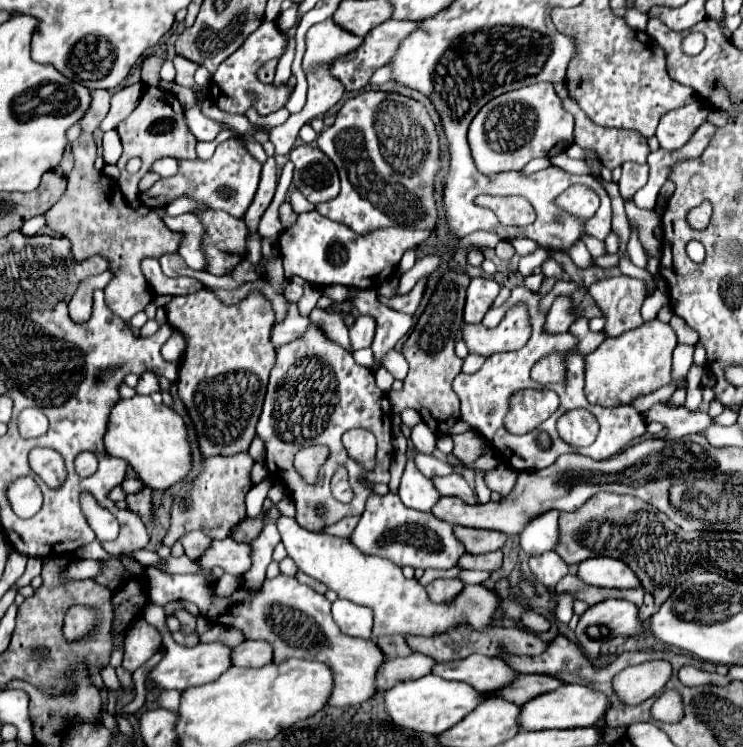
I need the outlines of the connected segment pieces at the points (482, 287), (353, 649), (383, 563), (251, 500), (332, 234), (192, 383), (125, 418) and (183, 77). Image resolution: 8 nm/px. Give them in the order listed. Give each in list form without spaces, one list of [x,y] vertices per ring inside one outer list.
[[[473,277],[467,291],[467,301],[465,301],[465,313],[463,313],[465,323],[481,323],[483,315],[491,307],[499,289],[501,289],[499,283],[493,279]]]
[[[149,567],[145,575],[149,601],[153,604],[164,606],[175,601],[195,603],[209,623],[237,627],[245,633],[245,639],[267,639],[273,643],[273,661],[299,657],[325,663],[335,677],[335,689],[329,697],[329,705],[351,707],[375,697],[375,677],[387,659],[383,657],[377,641],[373,637],[361,639],[341,633],[331,619],[331,603],[327,597],[315,593],[307,585],[301,585],[295,577],[279,575],[275,579],[267,579],[259,593],[249,593],[247,589],[239,587],[229,599],[219,599],[213,595],[213,583],[201,575],[173,575],[155,567]]]
[[[281,515],[277,519],[277,529],[281,533],[281,541],[287,549],[287,555],[295,561],[299,571],[311,575],[313,579],[325,583],[333,589],[341,599],[353,601],[357,605],[371,607],[375,613],[373,637],[381,635],[421,635],[431,637],[439,633],[447,633],[455,627],[473,627],[483,633],[487,627],[493,627],[503,619],[503,601],[495,589],[485,585],[467,583],[463,591],[445,603],[433,603],[427,597],[425,587],[413,577],[405,579],[401,567],[383,557],[365,557],[351,545],[349,539],[333,537],[327,533],[311,533],[291,517]]]
[[[269,479],[261,481],[259,485],[255,485],[245,497],[246,504],[246,516],[251,519],[251,517],[257,517],[263,509],[263,501],[267,497],[267,491],[269,491]]]
[[[307,211],[297,217],[293,227],[285,229],[279,235],[279,251],[287,281],[299,277],[307,283],[315,283],[321,287],[339,283],[355,289],[377,289],[384,279],[387,280],[389,275],[395,273],[403,253],[421,245],[423,239],[427,239],[427,235],[431,235],[431,231],[387,227],[359,237],[343,223],[321,217],[317,211]]]
[[[199,289],[167,303],[167,321],[187,337],[187,351],[181,359],[179,371],[179,399],[185,403],[195,423],[201,455],[215,457],[247,451],[255,437],[255,425],[263,407],[269,373],[275,367],[275,347],[271,345],[275,313],[271,303],[261,293],[251,293],[237,305],[223,305],[211,291]]]
[[[147,395],[121,399],[111,409],[105,447],[109,455],[125,459],[153,491],[165,491],[181,483],[193,469],[191,445],[187,439],[187,425],[183,417],[165,405],[155,405]]]
[[[179,55],[173,57],[173,65],[175,65],[175,69],[177,69],[175,81],[177,81],[179,85],[185,85],[185,87],[197,87],[195,81],[193,81],[193,73],[195,73],[195,69],[197,69],[199,65],[195,65],[193,61],[187,61],[185,57],[179,57]]]

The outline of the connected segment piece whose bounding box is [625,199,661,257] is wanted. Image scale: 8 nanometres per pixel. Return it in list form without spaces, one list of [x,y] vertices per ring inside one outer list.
[[[625,199],[625,211],[631,223],[637,223],[639,227],[639,239],[641,245],[655,257],[661,257],[661,241],[653,237],[653,229],[659,225],[659,215],[655,211],[639,209],[631,199]]]

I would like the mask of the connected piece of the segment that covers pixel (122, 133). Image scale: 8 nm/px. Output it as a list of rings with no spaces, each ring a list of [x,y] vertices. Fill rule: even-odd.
[[[149,87],[143,91],[139,105],[135,107],[135,111],[123,119],[117,127],[117,133],[121,137],[123,152],[117,167],[121,171],[121,177],[117,179],[123,195],[127,201],[137,201],[139,199],[139,181],[145,173],[149,173],[151,165],[163,157],[175,157],[175,159],[197,159],[197,139],[195,135],[189,131],[187,121],[185,121],[185,111],[181,107],[181,103],[177,101],[177,97],[169,91],[163,91],[161,87]],[[131,157],[139,157],[143,161],[141,171],[135,175],[129,175],[125,171],[125,163]]]

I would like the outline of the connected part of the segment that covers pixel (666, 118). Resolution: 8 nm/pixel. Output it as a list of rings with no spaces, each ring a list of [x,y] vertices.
[[[693,101],[691,105],[665,113],[655,133],[659,147],[667,151],[681,149],[691,139],[691,133],[695,133],[695,129],[707,121],[707,115],[709,107],[705,107],[701,101]]]

